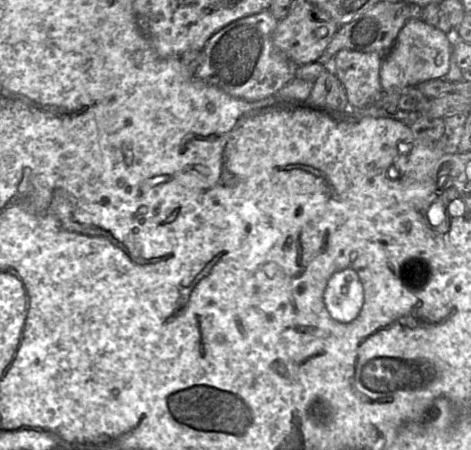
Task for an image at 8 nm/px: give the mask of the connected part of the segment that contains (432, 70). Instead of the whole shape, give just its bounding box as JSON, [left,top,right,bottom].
[380,19,453,91]

